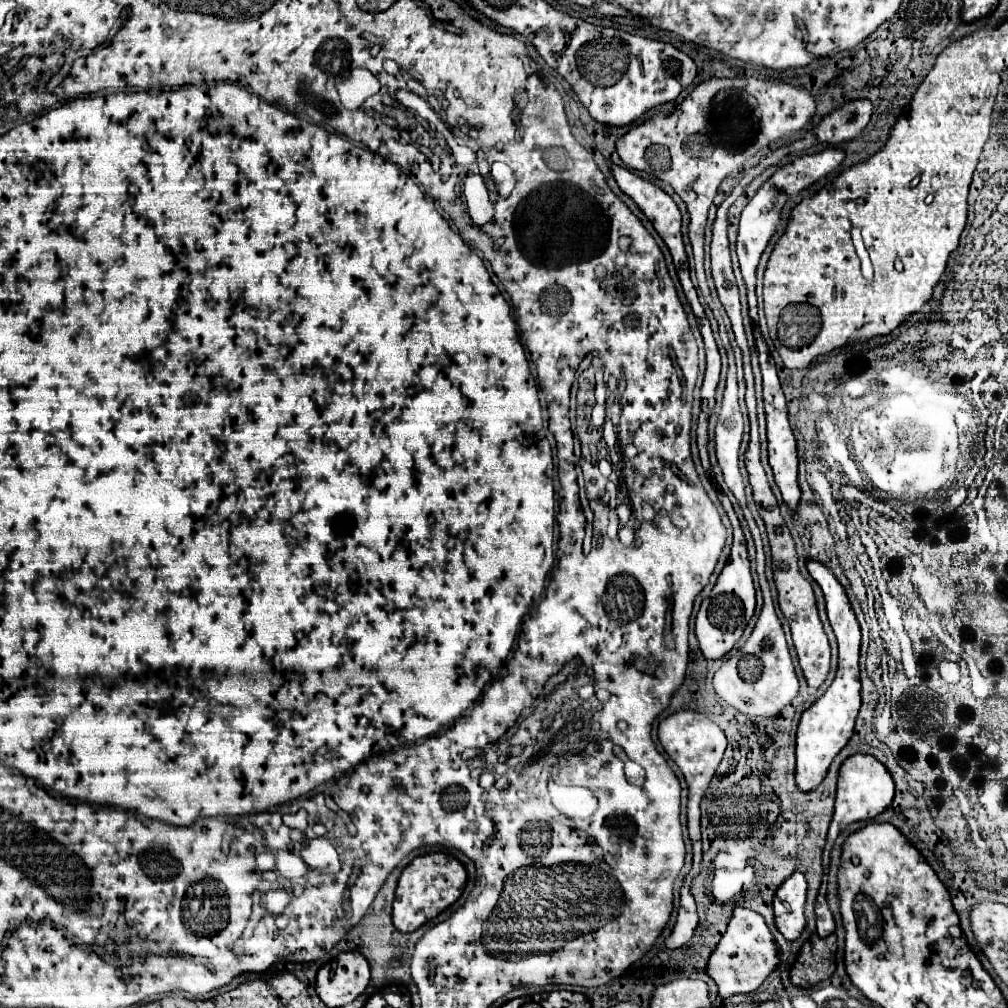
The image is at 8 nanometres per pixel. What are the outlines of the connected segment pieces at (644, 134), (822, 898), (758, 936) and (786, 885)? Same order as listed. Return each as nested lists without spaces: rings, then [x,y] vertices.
[[[713,78],[699,84],[679,106],[675,106],[675,110],[657,112],[617,140],[617,152],[625,166],[639,172],[645,172],[645,166],[651,166],[655,176],[669,182],[687,204],[691,214],[689,240],[693,244],[695,270],[701,288],[707,288],[703,272],[707,210],[715,200],[719,184],[771,142],[801,132],[813,114],[813,96],[791,84],[757,78]]]
[[[827,882],[821,884],[817,904],[815,904],[815,914],[817,914],[817,934],[819,936],[833,934],[835,922],[833,922],[833,914],[829,910],[829,906],[827,906]]]
[[[735,908],[727,932],[723,934],[723,938],[719,940],[717,948],[709,958],[707,974],[717,982],[719,996],[731,998],[737,994],[749,994],[757,990],[763,984],[763,980],[777,968],[777,964],[779,964],[779,950],[763,916],[747,908]]]
[[[793,872],[781,886],[779,892],[775,894],[773,908],[775,908],[775,922],[779,932],[787,940],[797,940],[805,926],[805,900],[807,900],[807,880],[801,872]]]

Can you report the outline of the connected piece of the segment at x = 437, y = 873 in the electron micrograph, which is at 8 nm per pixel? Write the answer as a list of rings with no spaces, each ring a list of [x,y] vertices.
[[[425,854],[415,858],[401,874],[397,884],[397,894],[393,902],[393,926],[403,932],[415,932],[425,922],[433,920],[437,914],[447,910],[463,892],[465,888],[465,868],[459,860],[447,854]]]

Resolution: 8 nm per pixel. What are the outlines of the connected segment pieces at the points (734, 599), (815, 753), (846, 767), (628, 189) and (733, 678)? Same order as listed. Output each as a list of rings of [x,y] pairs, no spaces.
[[[717,488],[717,492],[719,492],[719,500],[721,500],[721,504],[727,510],[727,516],[731,520],[735,538],[733,538],[729,564],[723,568],[715,588],[711,590],[711,602],[707,608],[701,606],[701,610],[697,612],[697,618],[695,618],[695,634],[699,640],[701,652],[707,660],[723,658],[737,644],[737,640],[743,636],[743,630],[745,630],[745,626],[755,610],[755,588],[753,588],[753,580],[751,580],[751,568],[749,568],[751,564],[749,564],[749,556],[747,556],[745,536],[743,536],[743,530],[739,526],[737,514],[735,514],[729,498],[723,494],[721,488]]]
[[[807,562],[807,570],[825,594],[827,616],[829,616],[831,628],[837,636],[837,642],[839,642],[839,668],[837,668],[837,676],[835,676],[833,684],[827,688],[827,692],[809,710],[803,712],[799,728],[797,728],[797,786],[805,792],[811,788],[817,788],[821,784],[833,758],[851,740],[855,718],[861,708],[861,678],[859,678],[861,630],[859,630],[859,622],[849,606],[843,586],[837,582],[833,572],[825,566],[821,566],[819,562]]]
[[[855,754],[851,758],[847,758],[843,762],[843,768],[839,770],[839,784],[837,784],[837,798],[835,798],[835,814],[833,814],[833,820],[831,820],[831,826],[829,826],[829,834],[827,834],[827,846],[825,846],[825,862],[829,864],[829,858],[831,858],[831,850],[833,850],[833,844],[837,840],[837,836],[853,822],[859,822],[859,820],[871,820],[875,818],[877,814],[885,812],[893,800],[893,794],[895,794],[895,784],[893,784],[893,778],[891,774],[887,772],[887,768],[875,760],[873,756],[867,756],[867,754]]]
[[[611,166],[611,170],[613,170],[613,176],[615,176],[619,188],[627,196],[631,196],[633,202],[643,210],[643,214],[653,222],[653,228],[659,232],[659,236],[663,238],[663,242],[671,250],[675,266],[681,268],[681,270],[685,270],[685,266],[687,266],[685,264],[687,262],[687,254],[685,254],[685,246],[683,246],[683,238],[681,238],[681,212],[679,212],[677,204],[671,200],[671,196],[667,192],[663,192],[661,188],[653,186],[651,182],[647,182],[647,180],[635,176],[635,174],[631,174],[627,168],[623,168],[623,166]]]
[[[763,544],[757,546],[757,574],[759,574],[759,584],[763,592],[763,610],[759,614],[759,620],[745,642],[743,648],[733,652],[723,666],[715,672],[713,676],[713,686],[715,692],[725,700],[729,706],[737,708],[739,712],[747,716],[777,716],[783,706],[787,706],[799,690],[799,682],[795,676],[795,668],[789,656],[789,648],[785,642],[783,626],[775,614],[773,600],[771,600],[771,590],[765,578],[765,554],[763,554]]]

